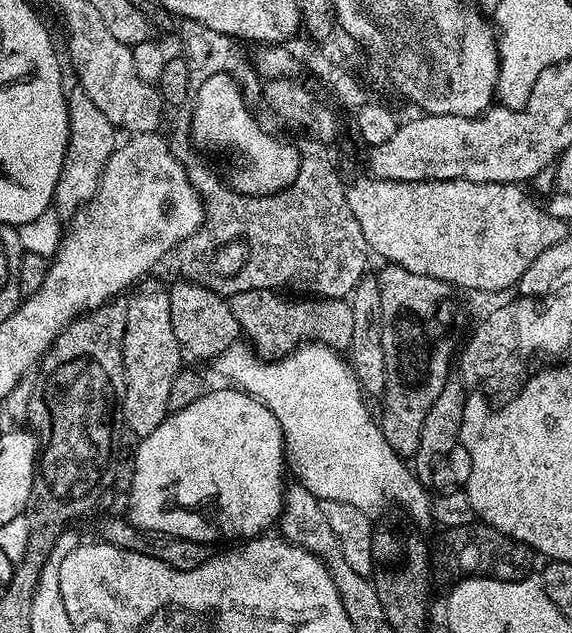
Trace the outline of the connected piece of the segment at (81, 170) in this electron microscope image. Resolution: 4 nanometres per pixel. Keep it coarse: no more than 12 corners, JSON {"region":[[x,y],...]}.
{"region":[[69,89],[67,152],[53,198],[70,220],[118,145],[85,89]]}

